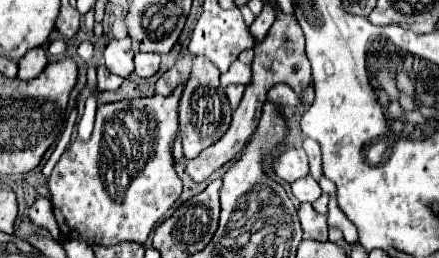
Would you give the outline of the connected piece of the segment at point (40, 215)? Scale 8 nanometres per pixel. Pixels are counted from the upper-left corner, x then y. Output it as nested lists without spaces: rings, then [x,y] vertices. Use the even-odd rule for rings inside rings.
[[[36,195],[36,201],[30,207],[30,219],[32,219],[32,223],[36,223],[40,227],[46,227],[52,233],[52,237],[56,241],[60,241],[60,231],[56,227],[56,221],[54,221],[54,215],[52,215],[52,207],[50,207],[50,201],[46,197]]]

